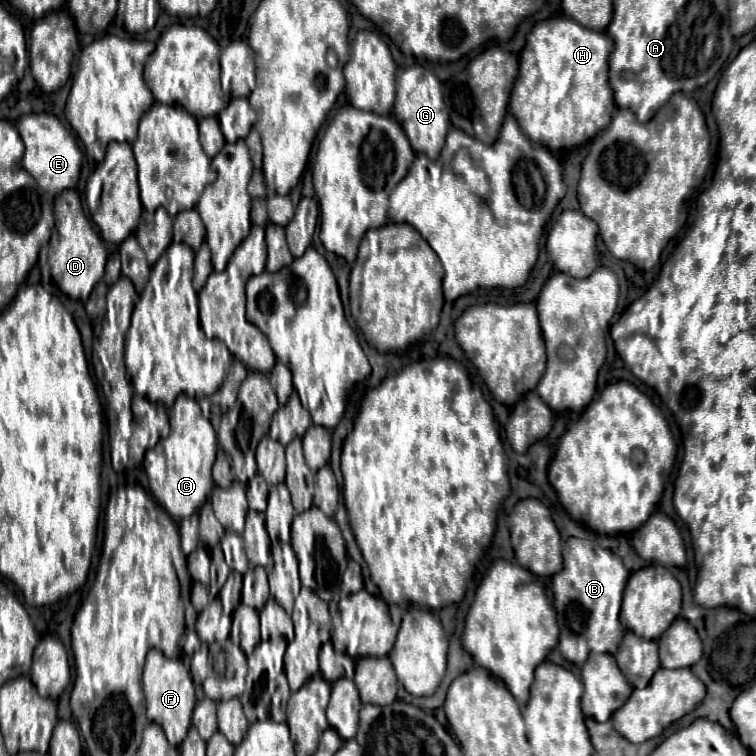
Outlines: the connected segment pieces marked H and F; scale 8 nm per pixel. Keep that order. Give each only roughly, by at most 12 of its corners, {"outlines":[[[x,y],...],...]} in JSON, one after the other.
{"outlines":[[[572,18],[526,36],[510,96],[550,150],[610,124],[612,38]],[[152,648],[146,716],[180,746],[196,704],[190,670]]]}

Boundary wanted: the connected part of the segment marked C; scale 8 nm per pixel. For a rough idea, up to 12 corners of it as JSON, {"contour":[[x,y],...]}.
{"contour":[[180,394],[143,468],[174,518],[214,488],[216,434]]}

